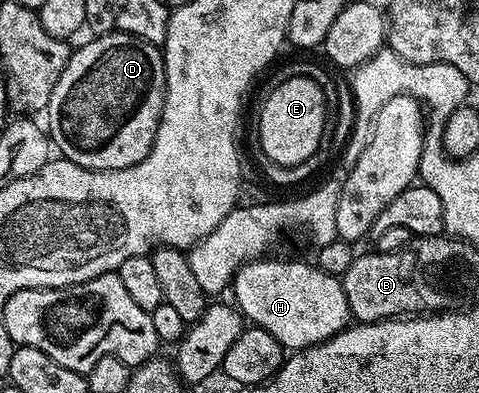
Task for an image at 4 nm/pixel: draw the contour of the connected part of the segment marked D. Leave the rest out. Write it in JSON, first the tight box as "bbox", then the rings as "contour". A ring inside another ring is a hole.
{"bbox":[46,34,164,170],"contour":[[[102,34],[93,37],[91,40],[93,42],[88,42],[85,46],[80,47],[77,45],[73,49],[62,76],[58,76],[58,84],[54,84],[54,92],[50,96],[46,107],[46,115],[48,114],[46,130],[50,135],[51,145],[55,149],[57,146],[60,149],[57,151],[63,157],[70,159],[70,161],[82,168],[90,168],[91,170],[121,170],[122,168],[130,168],[148,155],[160,127],[160,117],[164,111],[164,56],[161,47],[148,42],[145,38],[135,38],[133,34]]]}

